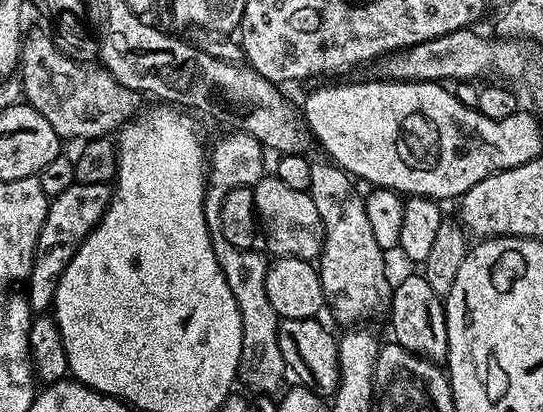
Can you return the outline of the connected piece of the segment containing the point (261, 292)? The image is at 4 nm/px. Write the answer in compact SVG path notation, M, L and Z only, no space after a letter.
M233 130L219 144L211 148L207 160L207 183L205 186L205 217L207 230L211 234L211 242L215 250L215 258L223 270L223 278L227 278L227 286L231 286L231 294L235 294L235 302L241 307L241 357L237 367L240 383L246 384L257 394L273 394L280 386L281 379L287 376L287 367L283 353L279 348L279 317L267 298L267 270L270 261L264 260L257 250L242 250L231 246L227 238L223 238L223 222L221 221L221 203L231 190L242 186L252 186L266 175L266 149L251 134Z

